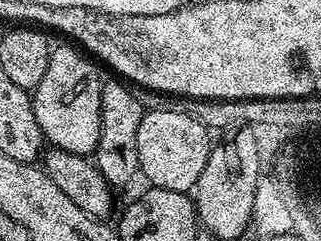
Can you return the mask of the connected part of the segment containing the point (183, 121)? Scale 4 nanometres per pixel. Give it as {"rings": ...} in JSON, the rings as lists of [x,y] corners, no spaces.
{"rings":[[[174,107],[144,111],[141,126],[137,126],[137,158],[139,172],[150,187],[190,193],[209,162],[213,147],[212,133],[196,118],[176,112]]]}

